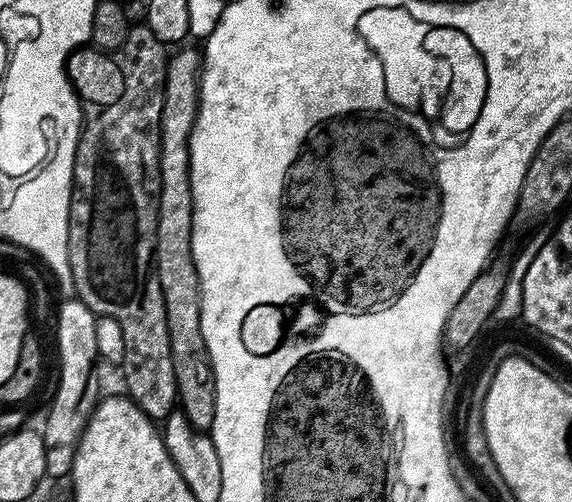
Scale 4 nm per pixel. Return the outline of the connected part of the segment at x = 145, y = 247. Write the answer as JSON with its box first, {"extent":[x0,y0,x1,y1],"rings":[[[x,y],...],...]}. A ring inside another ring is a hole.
{"extent":[66,26,177,422],"rings":[[[147,26],[129,27],[126,34],[126,42],[122,42],[120,48],[116,48],[113,52],[102,52],[95,46],[81,46],[76,49],[68,58],[66,65],[68,69],[68,81],[72,83],[76,90],[76,95],[80,97],[80,115],[82,123],[80,125],[80,141],[76,147],[76,157],[74,158],[74,174],[72,175],[72,205],[70,206],[70,214],[68,215],[68,257],[70,258],[70,270],[72,271],[72,284],[76,288],[75,295],[83,300],[85,306],[90,311],[100,316],[109,316],[114,318],[114,322],[118,322],[118,326],[122,326],[122,339],[126,341],[126,354],[124,355],[123,369],[126,376],[126,386],[128,387],[127,397],[135,402],[144,413],[148,415],[149,420],[153,422],[163,422],[177,407],[176,399],[176,379],[174,378],[174,358],[170,354],[170,330],[166,326],[166,306],[162,298],[162,290],[160,283],[154,271],[154,257],[156,255],[156,223],[158,222],[158,202],[160,201],[160,119],[162,118],[162,102],[164,101],[164,79],[166,78],[166,70],[168,69],[169,49],[158,38],[154,38],[154,30],[150,30]]]}

